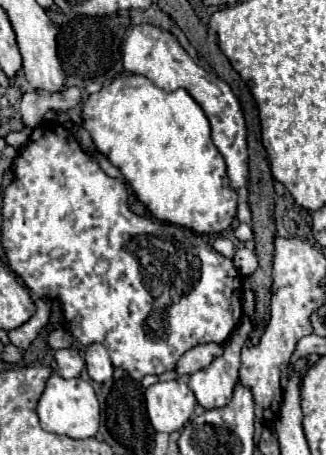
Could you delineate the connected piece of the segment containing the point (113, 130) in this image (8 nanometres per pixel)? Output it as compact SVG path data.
M124 74L100 92L90 94L82 102L80 118L96 150L120 170L136 198L152 212L154 218L176 222L176 226L188 226L188 230L196 230L198 234L220 234L232 224L236 218L238 194L232 190L226 174L226 162L210 138L208 118L186 90L164 92L144 76Z

